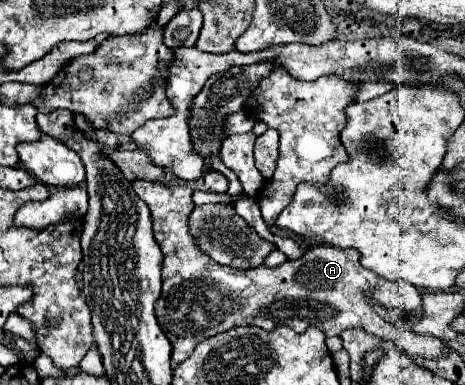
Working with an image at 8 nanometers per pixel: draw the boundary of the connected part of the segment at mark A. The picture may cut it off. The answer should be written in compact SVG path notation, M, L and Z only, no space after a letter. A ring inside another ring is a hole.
M134 180L132 188L150 208L154 240L164 256L162 294L156 302L156 318L174 346L172 358L176 362L186 360L196 344L200 344L204 338L248 322L264 330L272 330L274 326L284 324L294 332L304 332L308 326L316 326L326 336L338 336L342 330L358 326L374 336L396 342L408 356L438 356L442 352L444 346L440 340L432 336L418 336L380 318L374 312L374 308L364 300L364 294L372 294L374 300L386 308L404 306L408 318L416 318L420 314L422 296L420 290L408 282L390 282L364 268L360 264L360 252L354 248L342 250L332 246L316 246L306 250L302 258L286 260L276 268L258 266L252 272L234 270L208 260L208 256L196 248L188 232L188 216L194 208L190 186L164 186L148 180ZM212 278L238 278L240 290L220 290ZM246 278L252 278L254 282L266 282L266 288L248 284ZM168 328L176 328L176 332Z

